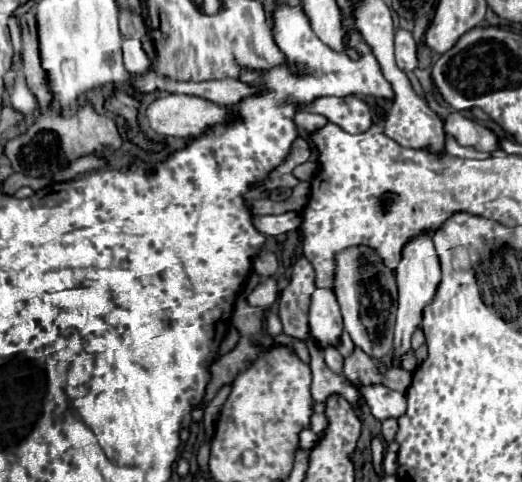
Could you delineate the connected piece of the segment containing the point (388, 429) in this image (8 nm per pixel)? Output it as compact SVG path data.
M393 418L385 420L383 422L383 438L385 438L387 446L395 440L395 434L397 434L397 420L393 420Z

